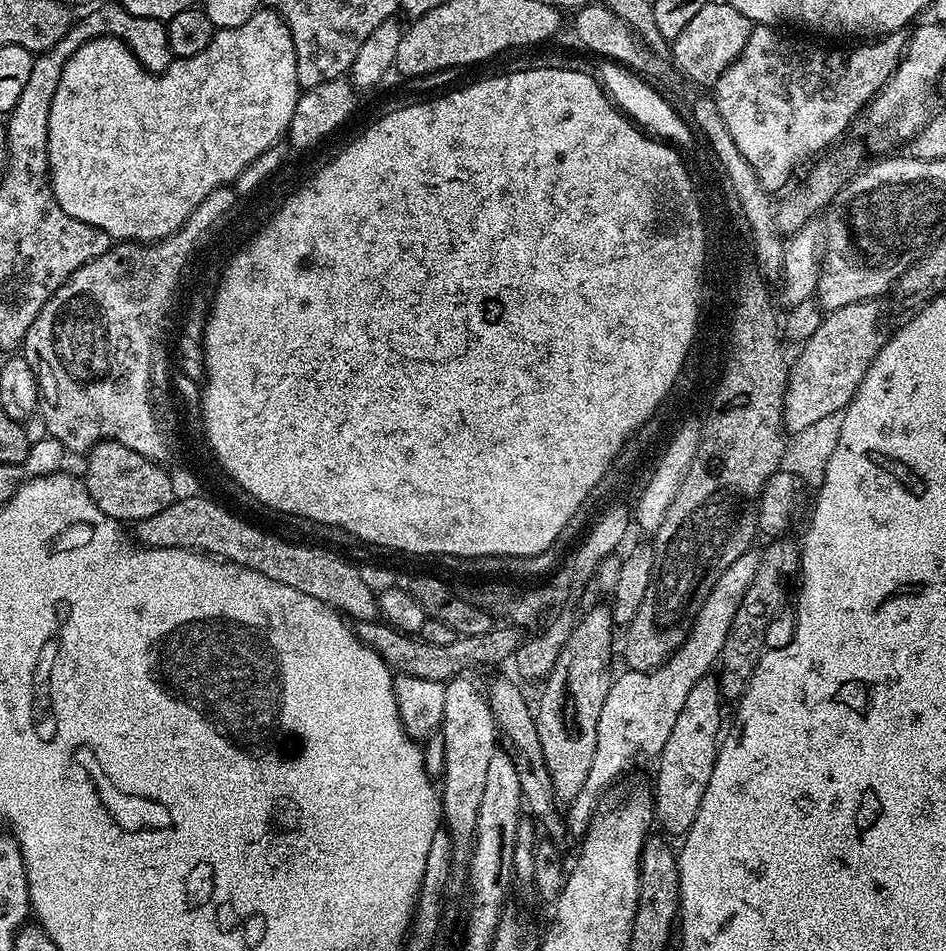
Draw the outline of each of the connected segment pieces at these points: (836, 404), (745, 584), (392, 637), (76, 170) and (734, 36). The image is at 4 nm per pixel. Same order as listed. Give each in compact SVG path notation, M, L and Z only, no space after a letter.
M863 300L831 309L821 319L818 330L799 349L800 357L791 365L784 398L783 427L789 433L806 429L826 414L847 408L855 396L868 367L886 339L880 308L876 300Z
M749 550L719 571L707 589L712 599L701 612L699 624L696 624L692 639L683 652L672 653L664 664L650 672L624 670L621 676L619 673L613 679L606 702L602 702L602 714L598 718L598 746L594 746L594 762L590 766L590 774L586 774L586 786L571 801L569 808L572 809L566 812L568 831L573 837L583 837L588 831L588 825L598 811L596 803L600 795L627 770L628 763L635 756L659 757L666 746L666 738L670 738L670 730L674 730L674 722L678 722L678 714L682 714L682 706L686 706L690 690L694 690L697 682L713 671L709 661L719 652L728 621L732 613L738 614L738 606L742 606L742 598L746 598L746 590L750 590L754 574L758 574L760 557L759 551Z
M379 619L359 621L354 631L366 647L373 648L388 663L389 668L397 673L441 682L447 682L453 677L467 673L467 668L472 668L475 664L500 664L503 660L504 663L511 661L513 654L520 649L522 643L522 636L519 636L516 633L519 631L512 626L496 626L486 634L461 636L450 646L430 646L415 635L400 632L391 624L381 622Z
M261 7L242 26L222 28L213 31L210 46L202 50L202 54L194 54L190 58L173 59L170 67L164 72L148 72L134 58L134 54L121 40L113 36L99 36L86 42L66 62L62 70L62 78L58 78L58 90L54 90L54 102L48 111L48 174L52 181L52 193L70 214L70 218L78 218L78 222L86 222L95 228L101 228L116 242L155 242L165 240L179 232L181 226L194 214L194 210L211 192L219 188L227 188L266 150L285 139L291 119L294 116L295 104L302 89L298 82L298 66L294 54L294 38L290 38L290 30L280 13Z
M709 2L702 6L702 10L698 10L698 15L683 28L682 34L678 34L678 38L671 41L671 59L675 67L680 72L684 71L694 83L714 86L720 75L742 54L753 27L752 21L738 14L734 6L726 2Z

